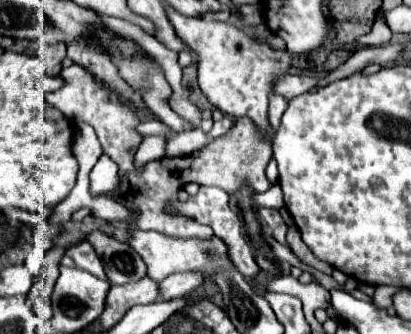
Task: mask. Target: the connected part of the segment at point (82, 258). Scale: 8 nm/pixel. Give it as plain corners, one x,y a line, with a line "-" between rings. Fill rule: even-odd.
79,242
79,244
75,244
75,246
69,246
69,248
65,250
65,256
73,258
75,266
79,266
79,268
83,268
83,270
99,276
99,278
105,278
103,264
101,264
101,260
97,258
95,248
91,248
89,242

